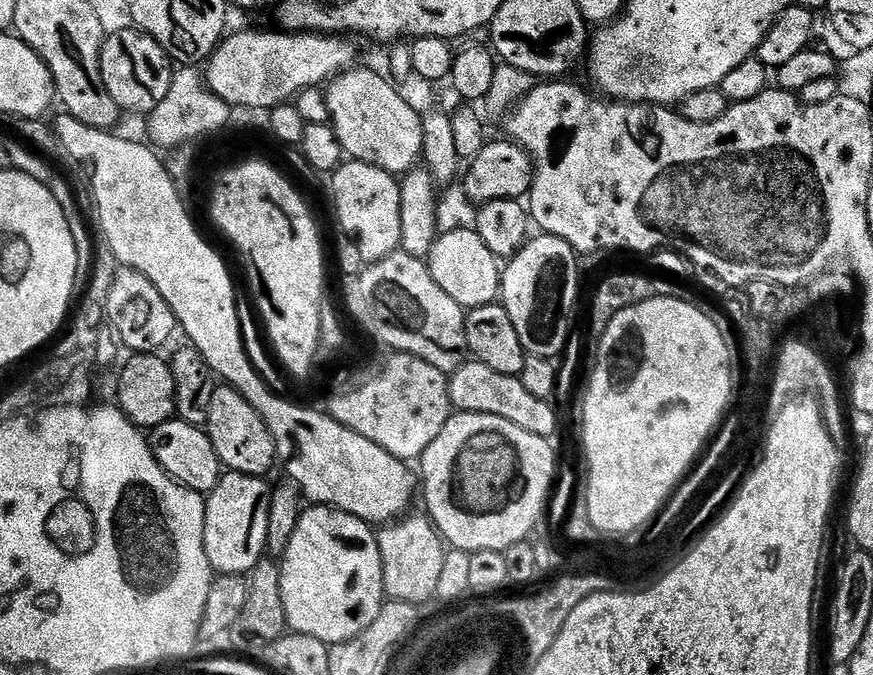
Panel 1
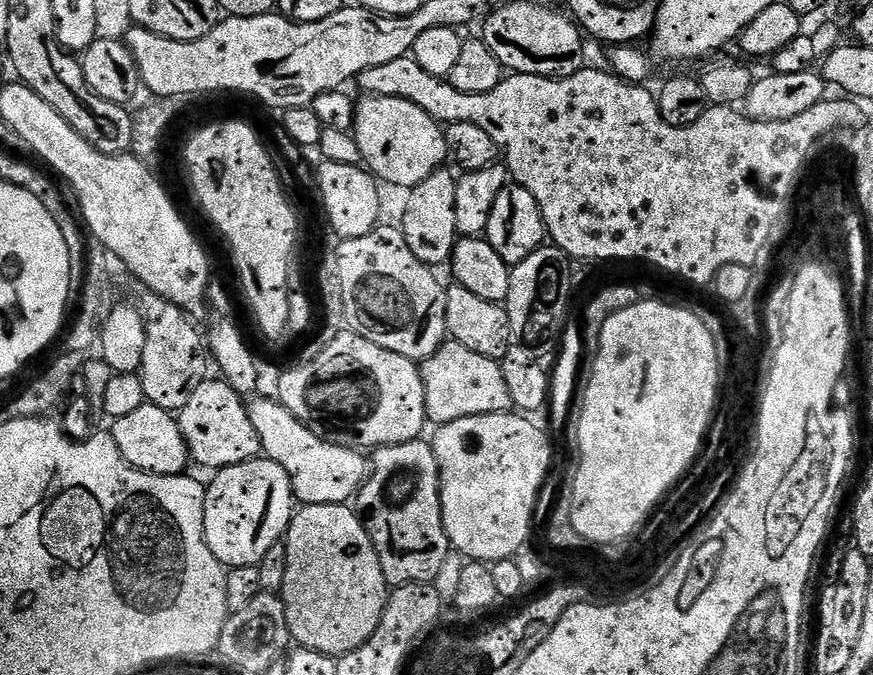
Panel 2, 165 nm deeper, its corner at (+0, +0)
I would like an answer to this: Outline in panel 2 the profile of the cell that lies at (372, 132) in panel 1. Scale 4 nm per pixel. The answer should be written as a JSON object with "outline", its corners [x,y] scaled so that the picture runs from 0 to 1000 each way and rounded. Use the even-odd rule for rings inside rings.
{"outline":[[[418,141],[416,147],[408,156],[405,200],[414,239],[432,268],[470,281],[514,236],[510,191],[488,163],[460,145]]]}

